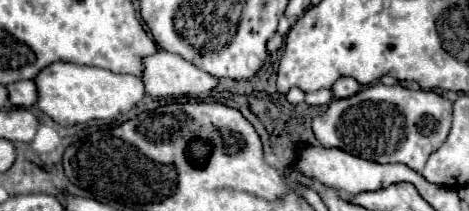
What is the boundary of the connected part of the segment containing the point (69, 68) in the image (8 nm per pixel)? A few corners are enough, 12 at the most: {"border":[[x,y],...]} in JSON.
{"border":[[52,62],[36,106],[60,126],[114,118],[146,92],[132,74]]}

